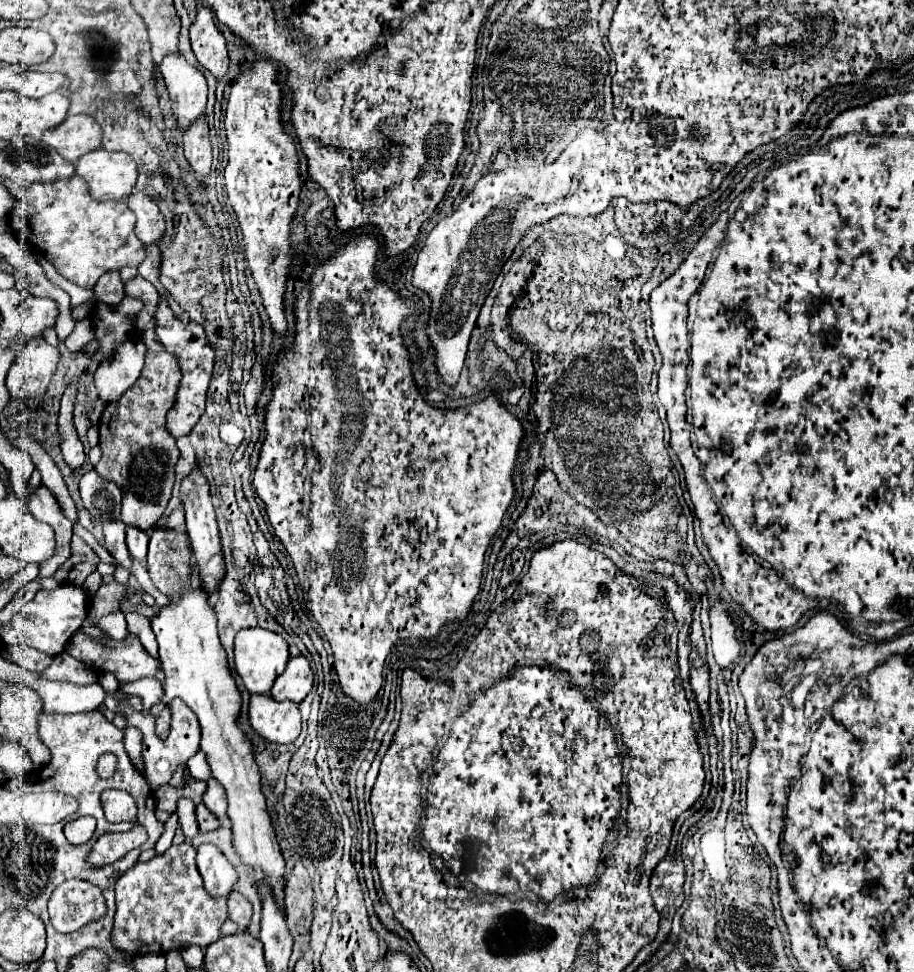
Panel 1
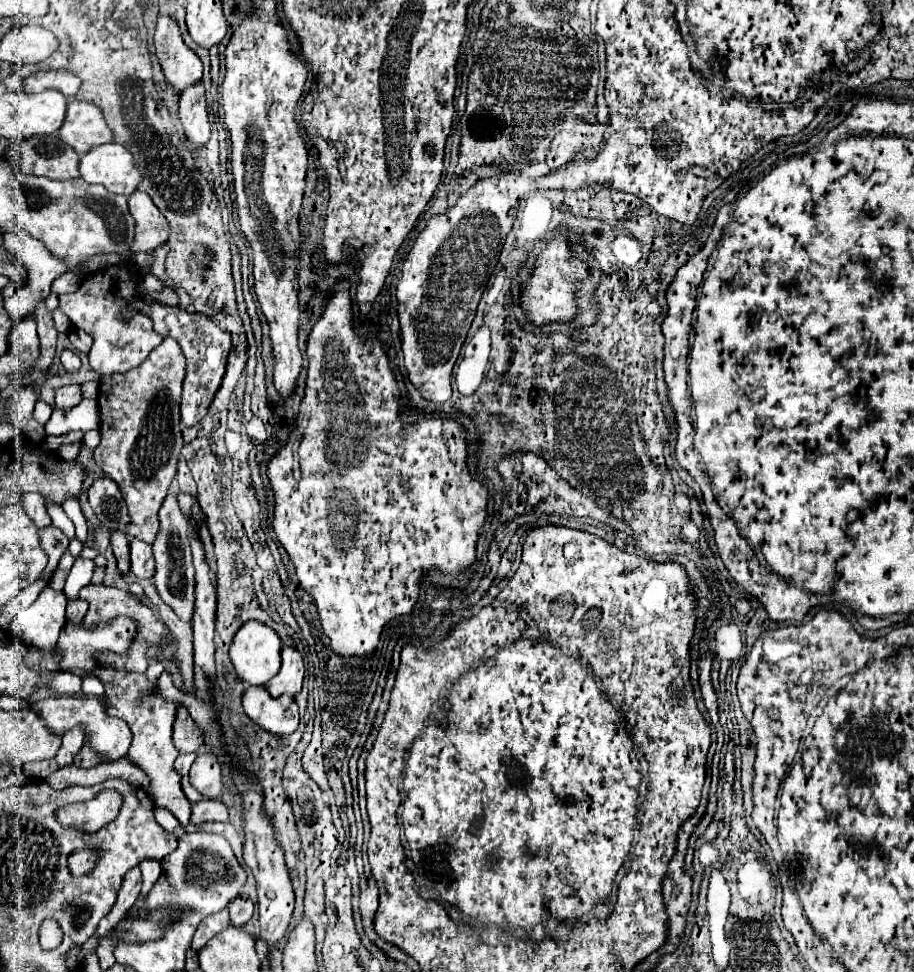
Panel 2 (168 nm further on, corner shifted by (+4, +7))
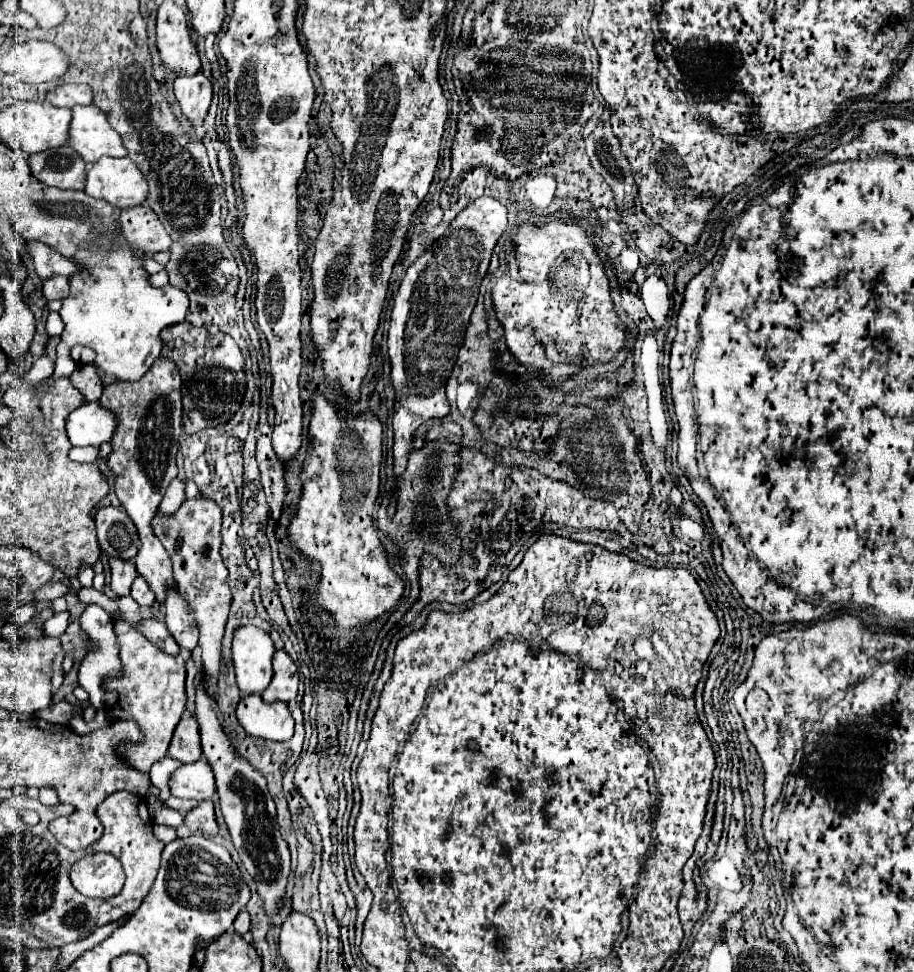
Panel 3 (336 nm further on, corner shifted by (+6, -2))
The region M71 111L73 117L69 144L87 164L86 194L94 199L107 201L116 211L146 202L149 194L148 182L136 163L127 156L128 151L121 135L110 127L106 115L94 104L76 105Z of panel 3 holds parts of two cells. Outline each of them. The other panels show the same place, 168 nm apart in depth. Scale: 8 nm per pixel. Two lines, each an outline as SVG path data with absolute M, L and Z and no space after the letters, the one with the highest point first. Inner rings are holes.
M94 104L76 105L71 111L73 117L70 123L69 144L82 156L87 166L97 163L104 156L127 156L128 151L121 135L110 127L100 108Z
M104 156L87 166L85 192L94 199L107 201L119 211L146 202L149 185L128 156Z

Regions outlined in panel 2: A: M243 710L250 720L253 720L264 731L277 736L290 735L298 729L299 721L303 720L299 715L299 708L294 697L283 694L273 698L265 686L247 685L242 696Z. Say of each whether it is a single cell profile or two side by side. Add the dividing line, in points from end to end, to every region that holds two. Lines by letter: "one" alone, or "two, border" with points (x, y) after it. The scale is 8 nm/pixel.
A: one

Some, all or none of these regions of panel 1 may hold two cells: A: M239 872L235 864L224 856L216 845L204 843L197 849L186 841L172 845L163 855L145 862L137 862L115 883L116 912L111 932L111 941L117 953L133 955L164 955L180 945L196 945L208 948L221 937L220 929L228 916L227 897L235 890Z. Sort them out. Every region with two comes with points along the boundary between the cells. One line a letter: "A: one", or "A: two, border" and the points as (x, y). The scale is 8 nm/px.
A: two, border (196, 849), (195, 866), (202, 879), (203, 888), (210, 896), (224, 896), (226, 898)

